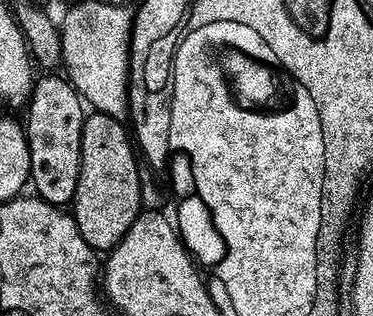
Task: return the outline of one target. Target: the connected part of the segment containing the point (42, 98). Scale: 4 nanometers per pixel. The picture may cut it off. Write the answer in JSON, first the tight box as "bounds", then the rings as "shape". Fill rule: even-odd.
{"bounds":[25,77,87,207],"shape":[[[45,77],[34,84],[33,95],[27,105],[29,115],[25,120],[32,165],[30,182],[36,189],[36,196],[51,205],[65,207],[74,202],[81,171],[82,131],[87,118],[87,109],[85,111],[84,108],[84,100],[66,78]]]}

